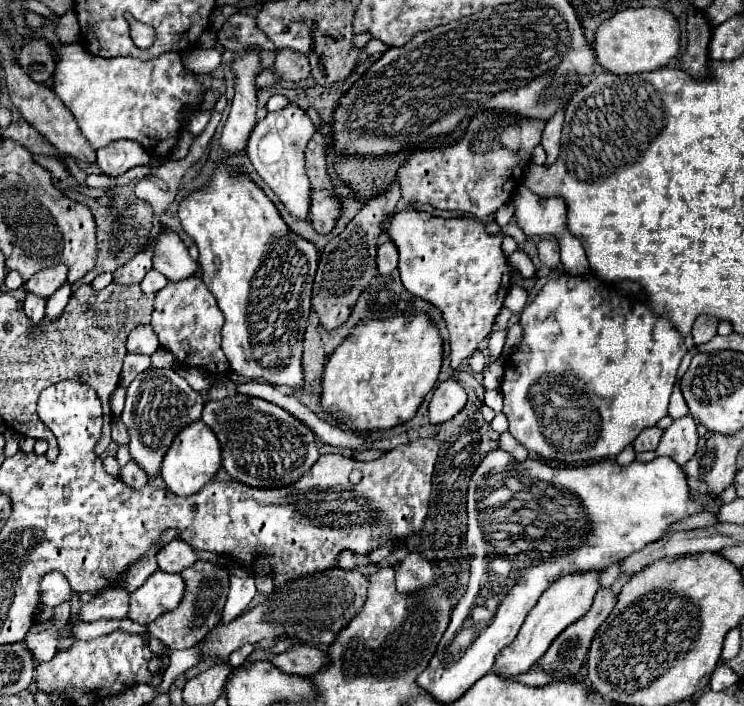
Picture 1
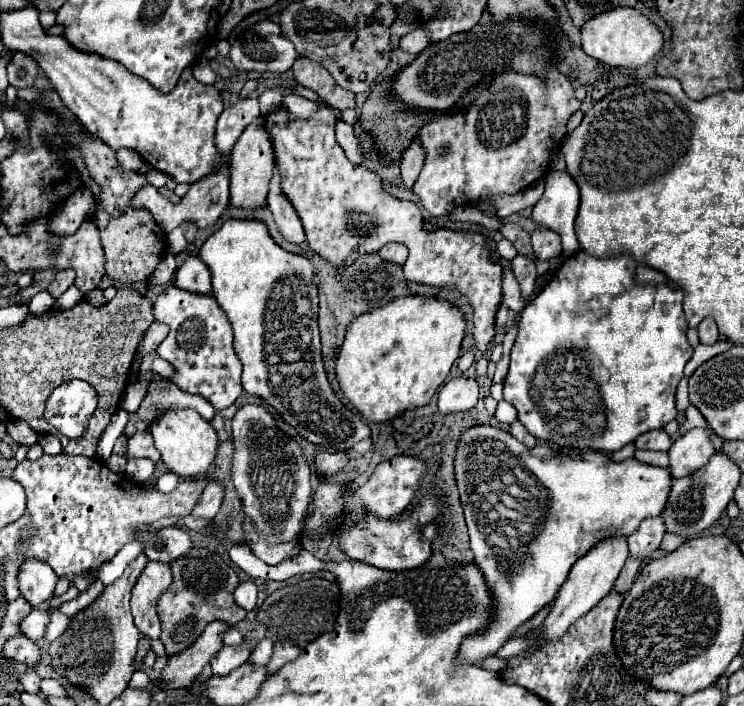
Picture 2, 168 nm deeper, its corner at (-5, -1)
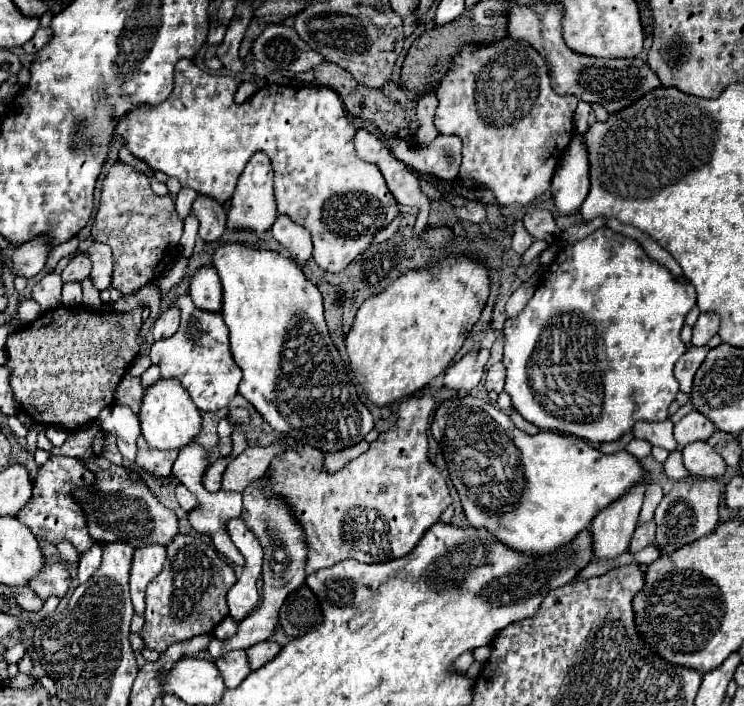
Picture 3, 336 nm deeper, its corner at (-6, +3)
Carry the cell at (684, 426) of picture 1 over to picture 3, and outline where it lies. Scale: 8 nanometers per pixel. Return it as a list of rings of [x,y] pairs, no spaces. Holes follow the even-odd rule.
[[[691,442],[683,448],[683,464],[691,474],[721,480],[727,474],[725,460],[707,442]]]

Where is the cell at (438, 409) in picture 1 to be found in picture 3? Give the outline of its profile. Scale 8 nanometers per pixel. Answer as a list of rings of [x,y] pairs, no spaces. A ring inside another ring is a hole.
[[[488,349],[471,350],[461,360],[451,364],[445,372],[445,386],[459,390],[459,392],[471,392],[481,376],[484,374],[485,365],[491,355]]]

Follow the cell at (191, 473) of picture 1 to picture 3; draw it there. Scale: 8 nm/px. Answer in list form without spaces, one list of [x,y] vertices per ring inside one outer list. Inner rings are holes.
[[[161,378],[155,384],[147,386],[141,400],[139,422],[143,428],[145,440],[157,450],[181,450],[191,440],[197,438],[201,430],[201,412],[193,404],[191,396],[185,392],[183,384],[177,378]]]

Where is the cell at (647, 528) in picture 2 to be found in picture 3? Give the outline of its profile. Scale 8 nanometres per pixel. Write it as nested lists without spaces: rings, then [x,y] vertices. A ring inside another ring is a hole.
[[[651,482],[647,486],[647,492],[645,492],[645,500],[643,500],[643,510],[639,514],[639,522],[649,522],[653,518],[653,512],[657,508],[657,504],[661,502],[661,498],[663,498],[661,484],[659,482]]]

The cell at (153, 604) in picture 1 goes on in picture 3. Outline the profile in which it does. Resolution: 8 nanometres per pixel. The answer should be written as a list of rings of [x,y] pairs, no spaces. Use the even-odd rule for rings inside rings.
[[[151,544],[137,548],[133,554],[131,570],[129,570],[129,586],[131,586],[131,600],[137,614],[143,614],[145,610],[145,588],[149,580],[153,580],[165,562],[165,546]]]

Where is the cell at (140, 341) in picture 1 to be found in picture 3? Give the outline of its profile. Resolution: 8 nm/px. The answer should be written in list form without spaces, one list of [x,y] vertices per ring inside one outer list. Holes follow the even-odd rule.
[[[171,306],[163,314],[159,314],[159,318],[155,320],[155,324],[151,328],[153,338],[155,340],[163,340],[163,338],[173,336],[177,332],[179,322],[181,322],[181,310],[179,310],[179,306]]]

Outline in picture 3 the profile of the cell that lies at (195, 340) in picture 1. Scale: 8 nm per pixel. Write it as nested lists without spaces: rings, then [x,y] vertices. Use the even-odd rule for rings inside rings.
[[[179,296],[175,304],[181,306],[181,326],[171,338],[165,338],[165,340],[159,340],[159,342],[151,344],[151,348],[149,348],[151,362],[161,368],[161,376],[163,378],[181,380],[181,384],[185,386],[185,390],[189,392],[189,396],[193,398],[193,402],[195,402],[195,406],[199,410],[221,410],[221,408],[227,408],[229,402],[233,400],[233,396],[237,394],[237,386],[239,386],[239,380],[241,380],[241,370],[233,362],[233,356],[229,354],[229,344],[227,344],[229,342],[229,332],[227,332],[227,326],[223,322],[221,314],[199,310],[191,302],[189,296]]]

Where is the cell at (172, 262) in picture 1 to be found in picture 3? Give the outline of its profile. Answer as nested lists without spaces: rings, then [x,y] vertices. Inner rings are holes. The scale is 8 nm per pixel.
[[[203,266],[191,280],[189,296],[197,308],[207,312],[221,312],[221,280],[213,266]]]

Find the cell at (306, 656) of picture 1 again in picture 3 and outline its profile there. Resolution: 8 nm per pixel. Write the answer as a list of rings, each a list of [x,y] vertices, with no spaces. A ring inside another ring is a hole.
[[[265,640],[259,642],[251,648],[247,648],[247,658],[249,658],[249,668],[257,670],[259,666],[265,666],[269,660],[273,660],[273,656],[277,656],[281,650],[281,646],[273,640]]]

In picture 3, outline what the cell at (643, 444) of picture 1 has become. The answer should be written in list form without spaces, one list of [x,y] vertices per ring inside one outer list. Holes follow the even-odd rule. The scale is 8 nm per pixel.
[[[667,418],[663,422],[637,422],[633,426],[635,438],[647,440],[653,446],[661,446],[669,452],[677,448],[677,442],[673,438],[673,422]]]

